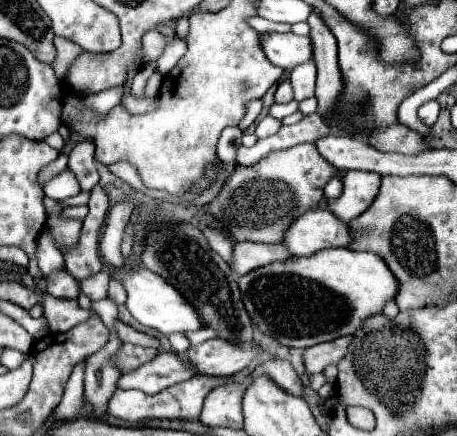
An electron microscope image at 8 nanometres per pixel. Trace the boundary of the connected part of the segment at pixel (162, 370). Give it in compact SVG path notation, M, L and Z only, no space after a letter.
M159 352L151 362L139 366L133 372L127 372L119 378L119 388L137 388L145 394L157 394L177 382L197 376L197 370L185 362L183 354Z

